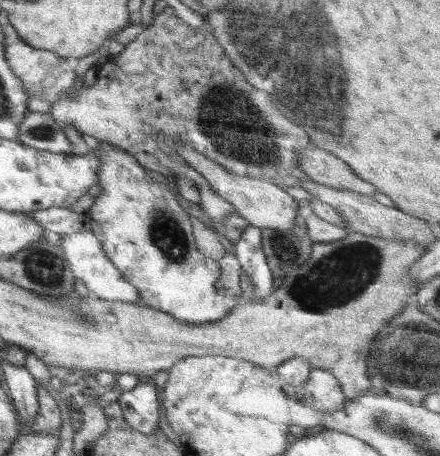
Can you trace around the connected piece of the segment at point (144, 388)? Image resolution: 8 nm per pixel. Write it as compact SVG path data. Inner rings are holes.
M153 377L140 378L137 385L129 391L123 391L117 400L117 404L121 406L122 415L129 423L129 426L141 431L143 434L153 433L159 428L159 392L157 384L153 381Z

